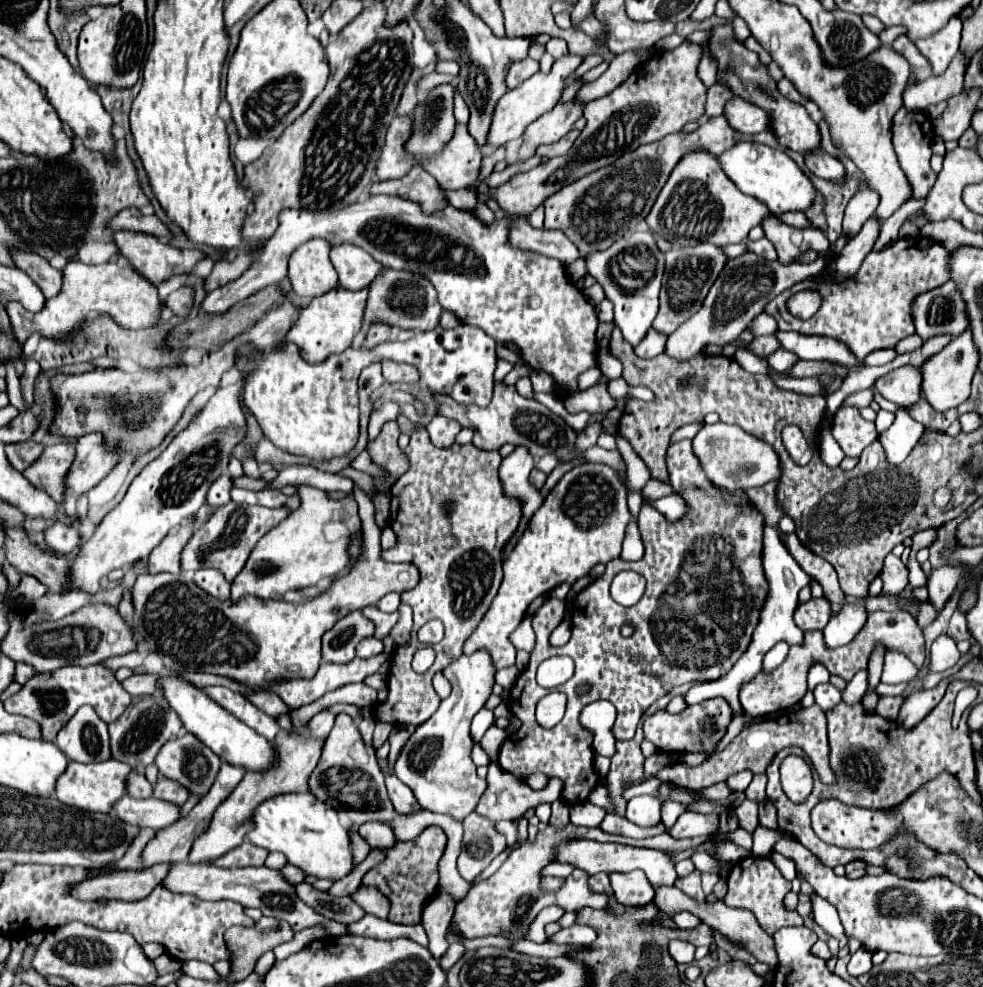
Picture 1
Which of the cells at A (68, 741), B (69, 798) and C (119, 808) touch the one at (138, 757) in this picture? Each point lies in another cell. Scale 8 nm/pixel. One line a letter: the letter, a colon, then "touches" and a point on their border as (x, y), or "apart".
A: touches (108, 741)
B: touches (122, 762)
C: apart

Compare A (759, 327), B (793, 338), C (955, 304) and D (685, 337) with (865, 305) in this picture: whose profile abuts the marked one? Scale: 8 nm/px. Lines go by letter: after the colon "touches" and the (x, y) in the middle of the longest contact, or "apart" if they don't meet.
A: touches (773, 318)
B: touches (825, 336)
C: touches (916, 299)
D: touches (774, 298)

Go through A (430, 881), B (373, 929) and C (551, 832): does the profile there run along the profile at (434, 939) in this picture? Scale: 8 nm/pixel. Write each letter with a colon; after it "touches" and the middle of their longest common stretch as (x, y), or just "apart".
A: touches (426, 906)
B: touches (425, 934)
C: touches (453, 914)

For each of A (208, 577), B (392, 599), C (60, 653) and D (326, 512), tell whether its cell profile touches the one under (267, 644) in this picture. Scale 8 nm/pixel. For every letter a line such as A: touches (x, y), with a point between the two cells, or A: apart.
A: touches (207, 592)
B: touches (386, 594)
C: touches (136, 633)
D: touches (254, 597)

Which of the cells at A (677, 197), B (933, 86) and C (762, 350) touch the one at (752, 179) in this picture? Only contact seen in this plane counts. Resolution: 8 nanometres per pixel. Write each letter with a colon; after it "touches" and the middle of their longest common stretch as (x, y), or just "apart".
A: touches (741, 190)
B: apart
C: apart

